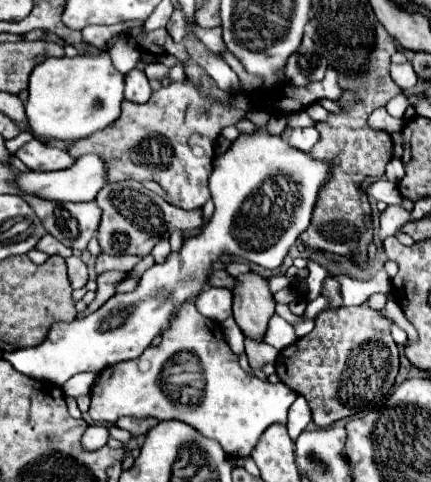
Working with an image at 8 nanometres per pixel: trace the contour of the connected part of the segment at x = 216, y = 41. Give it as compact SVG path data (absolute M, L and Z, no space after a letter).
M192 23L192 31L196 35L198 41L202 41L206 45L208 51L212 51L214 55L222 55L226 51L226 45L222 41L222 29L214 27L214 29L202 29L200 25Z

